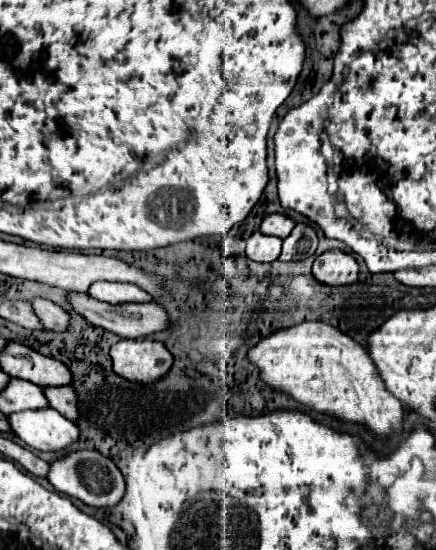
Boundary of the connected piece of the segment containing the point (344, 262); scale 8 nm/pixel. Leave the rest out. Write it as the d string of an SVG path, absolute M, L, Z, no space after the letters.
M325 251L313 261L313 277L325 285L349 285L357 281L359 265L345 251Z

